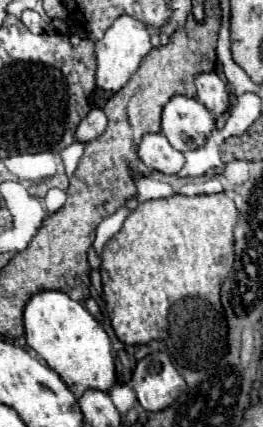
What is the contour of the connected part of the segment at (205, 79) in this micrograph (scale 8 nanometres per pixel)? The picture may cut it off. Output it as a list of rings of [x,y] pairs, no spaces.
[[[201,72],[195,76],[197,98],[213,112],[223,114],[229,106],[229,94],[225,82],[215,72]]]

